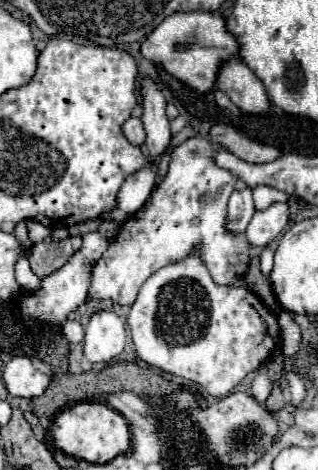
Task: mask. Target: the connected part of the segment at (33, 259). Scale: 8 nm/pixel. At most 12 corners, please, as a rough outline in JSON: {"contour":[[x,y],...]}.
{"contour":[[80,236],[34,244],[30,268],[46,278],[80,250]]}

